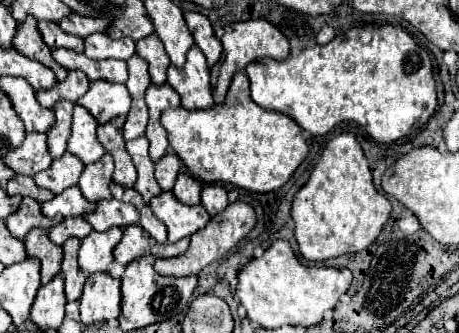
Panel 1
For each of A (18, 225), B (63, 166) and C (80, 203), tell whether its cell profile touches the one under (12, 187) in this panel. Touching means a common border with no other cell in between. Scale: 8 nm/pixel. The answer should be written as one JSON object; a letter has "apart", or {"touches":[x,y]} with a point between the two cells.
{"A":{"touches":[33,199]},"B":{"touches":[42,187]},"C":{"touches":[48,200]}}

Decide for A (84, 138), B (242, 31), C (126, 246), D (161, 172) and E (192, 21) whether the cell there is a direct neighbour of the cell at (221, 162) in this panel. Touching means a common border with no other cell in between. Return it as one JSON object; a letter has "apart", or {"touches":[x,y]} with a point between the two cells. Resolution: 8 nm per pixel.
{"A":"apart","B":{"touches":[228,87]},"C":"apart","D":{"touches":[177,157]},"E":"apart"}

